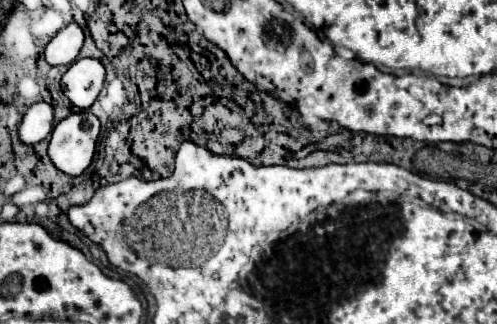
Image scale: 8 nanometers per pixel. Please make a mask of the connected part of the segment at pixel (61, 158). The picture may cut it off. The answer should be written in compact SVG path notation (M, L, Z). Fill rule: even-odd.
M77 112L61 120L51 134L49 158L69 176L79 176L93 160L99 120L91 112Z

